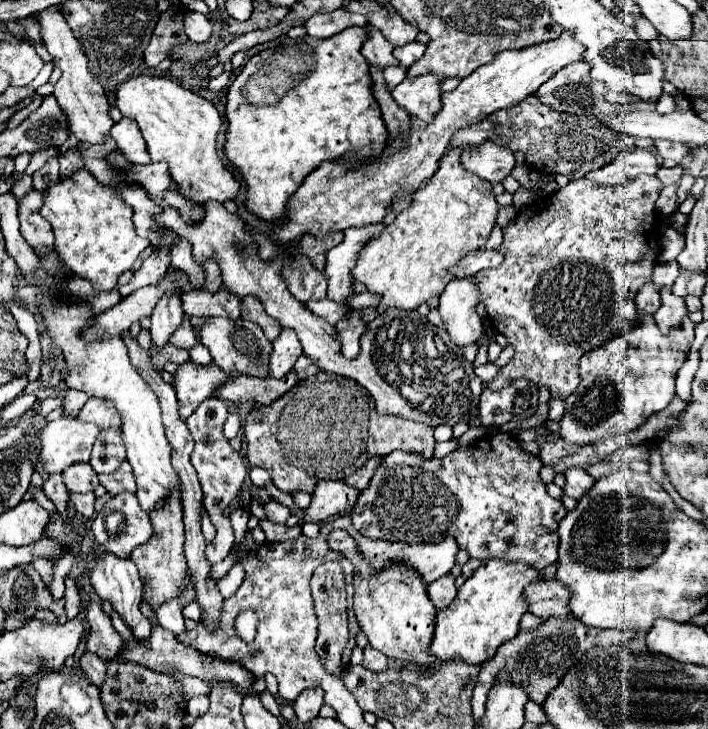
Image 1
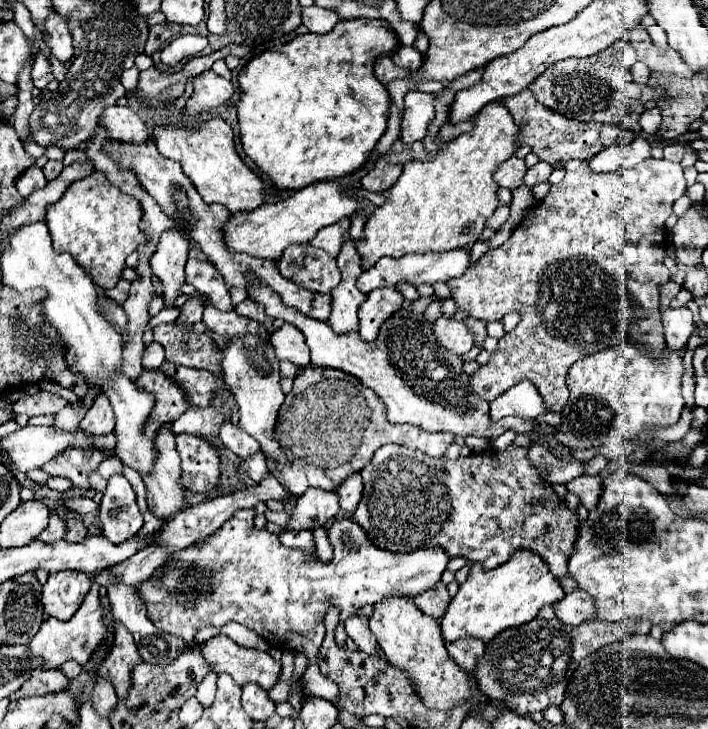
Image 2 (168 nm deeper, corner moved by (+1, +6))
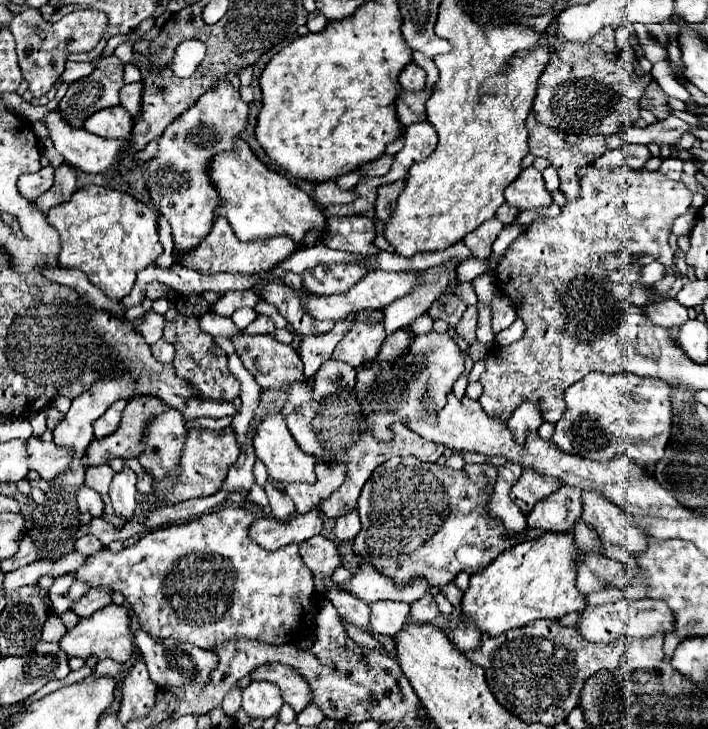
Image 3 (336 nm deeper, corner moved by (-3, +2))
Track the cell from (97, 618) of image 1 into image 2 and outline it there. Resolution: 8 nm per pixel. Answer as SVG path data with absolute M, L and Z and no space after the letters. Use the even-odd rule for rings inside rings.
M116 622L114 624L114 646L112 646L110 654L104 658L104 662L100 664L98 676L108 680L114 686L116 696L120 700L126 700L126 696L130 692L130 686L132 686L130 674L132 674L136 662L140 664L142 658L136 650L134 638Z

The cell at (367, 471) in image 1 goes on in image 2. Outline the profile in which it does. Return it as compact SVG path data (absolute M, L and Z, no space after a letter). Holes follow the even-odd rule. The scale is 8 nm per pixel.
M354 474L354 478L348 478L348 482L344 482L344 486L340 486L340 490L336 490L338 498L340 498L340 510L344 514L352 514L362 498L362 478L360 474Z

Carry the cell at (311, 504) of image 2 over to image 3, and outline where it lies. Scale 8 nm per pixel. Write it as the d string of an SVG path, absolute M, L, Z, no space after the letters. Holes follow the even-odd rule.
M320 510L308 514L294 514L288 522L276 518L258 518L250 528L250 538L266 550L278 550L286 544L300 544L324 530Z

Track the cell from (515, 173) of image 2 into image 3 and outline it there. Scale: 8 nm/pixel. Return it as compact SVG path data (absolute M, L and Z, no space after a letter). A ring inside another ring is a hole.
M534 166L524 168L518 174L516 182L510 182L506 186L504 196L506 196L508 204L512 204L520 210L530 210L530 208L552 204L552 198L550 198L550 192L544 186L542 174Z

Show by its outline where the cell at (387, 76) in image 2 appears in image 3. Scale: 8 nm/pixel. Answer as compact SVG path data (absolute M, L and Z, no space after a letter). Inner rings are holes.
M424 88L420 92L408 92L408 90L400 90L398 98L396 98L396 112L398 112L398 118L410 126L414 122L420 122L420 120L426 120L426 110L424 110L424 104L430 96L430 90Z

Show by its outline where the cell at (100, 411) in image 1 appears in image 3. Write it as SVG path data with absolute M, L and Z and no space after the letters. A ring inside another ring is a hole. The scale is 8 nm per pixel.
M126 400L114 402L114 404L94 422L94 436L96 436L96 438L108 436L108 434L112 434L112 432L118 428L120 418L122 418L122 412L124 412L124 406L126 406Z

